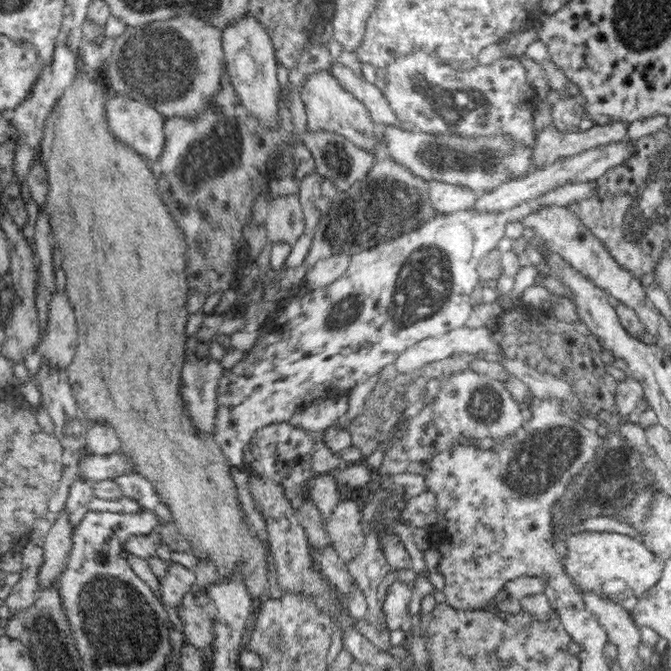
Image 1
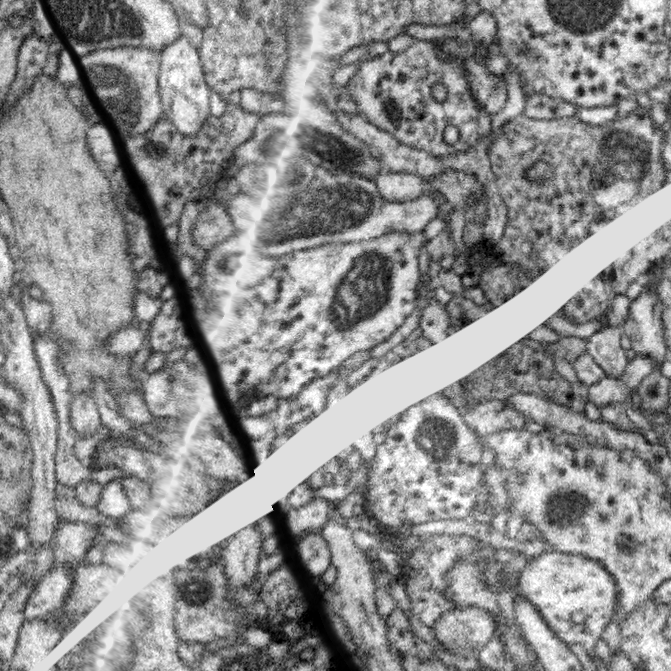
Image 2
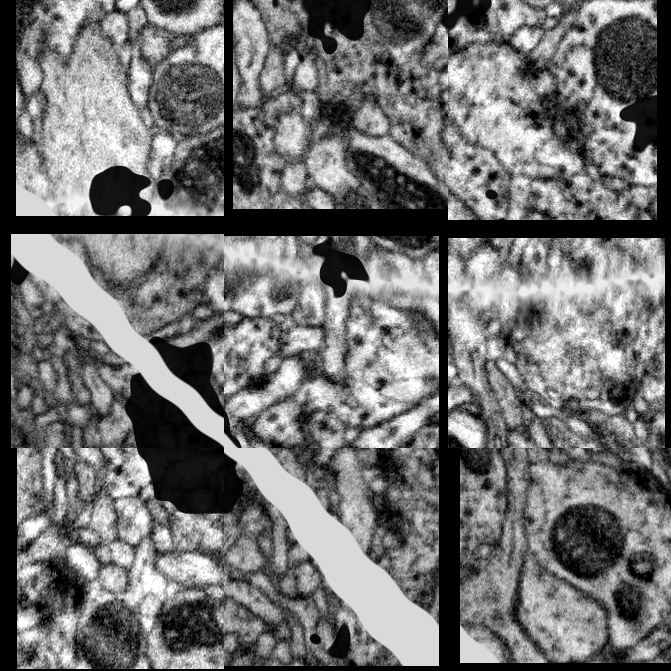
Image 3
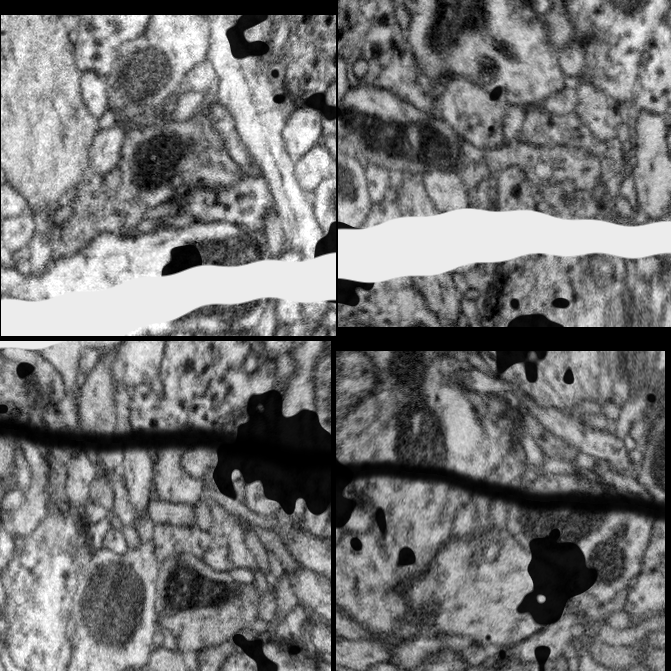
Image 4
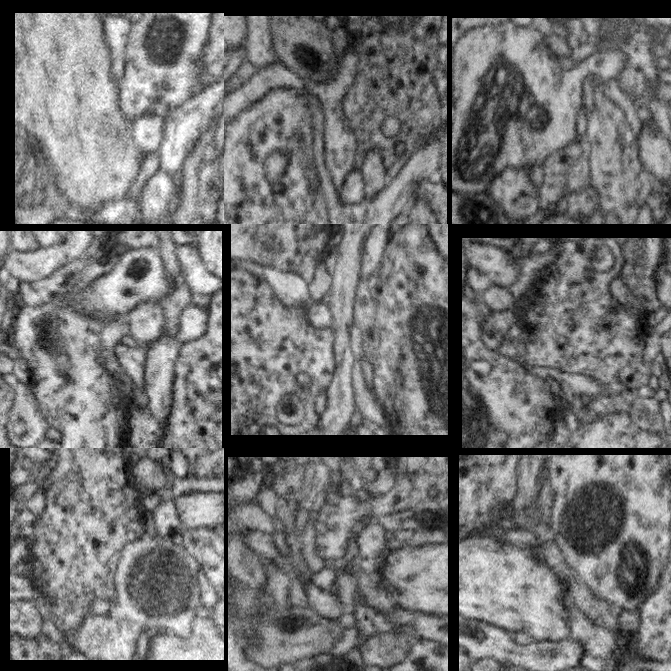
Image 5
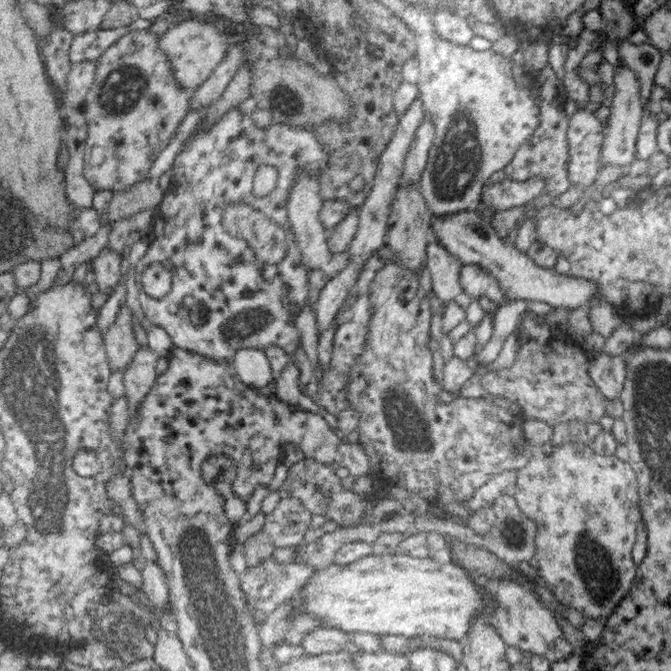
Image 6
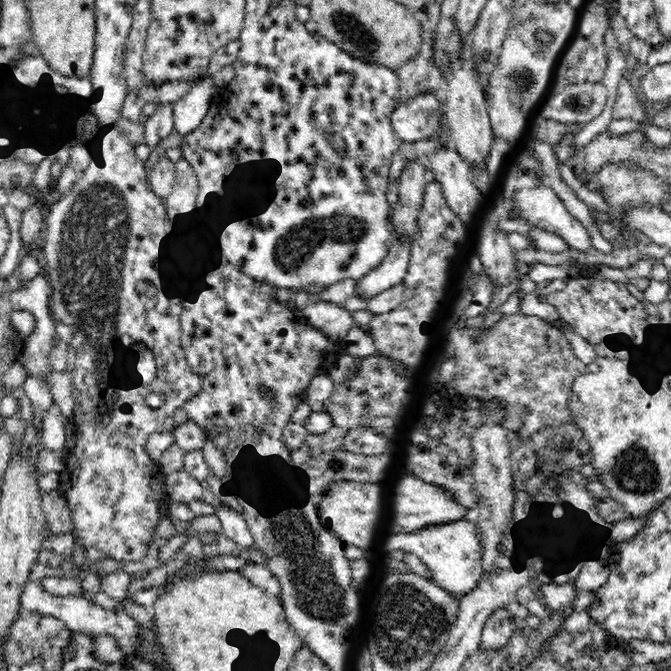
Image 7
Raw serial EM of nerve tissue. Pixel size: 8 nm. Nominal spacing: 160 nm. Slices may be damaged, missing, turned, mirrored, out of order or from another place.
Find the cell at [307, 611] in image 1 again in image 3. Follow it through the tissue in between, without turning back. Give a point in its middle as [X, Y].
[224, 617]

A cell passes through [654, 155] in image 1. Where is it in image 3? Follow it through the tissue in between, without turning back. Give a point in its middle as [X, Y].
[573, 342]

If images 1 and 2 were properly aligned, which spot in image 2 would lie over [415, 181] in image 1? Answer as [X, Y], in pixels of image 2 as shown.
[358, 174]

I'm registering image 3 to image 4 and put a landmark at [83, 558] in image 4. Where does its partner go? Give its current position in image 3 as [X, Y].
[84, 591]

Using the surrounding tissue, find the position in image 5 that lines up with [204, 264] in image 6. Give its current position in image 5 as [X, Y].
[250, 216]

